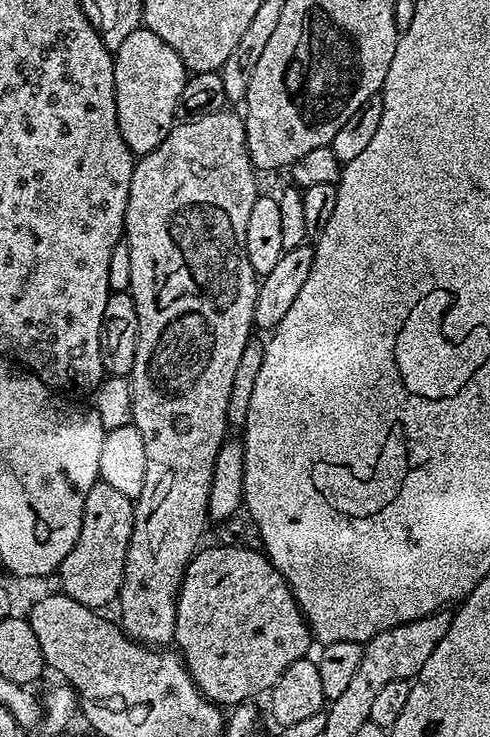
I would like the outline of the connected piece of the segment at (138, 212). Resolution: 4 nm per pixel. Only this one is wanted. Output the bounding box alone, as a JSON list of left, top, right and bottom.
[118,110,258,646]

